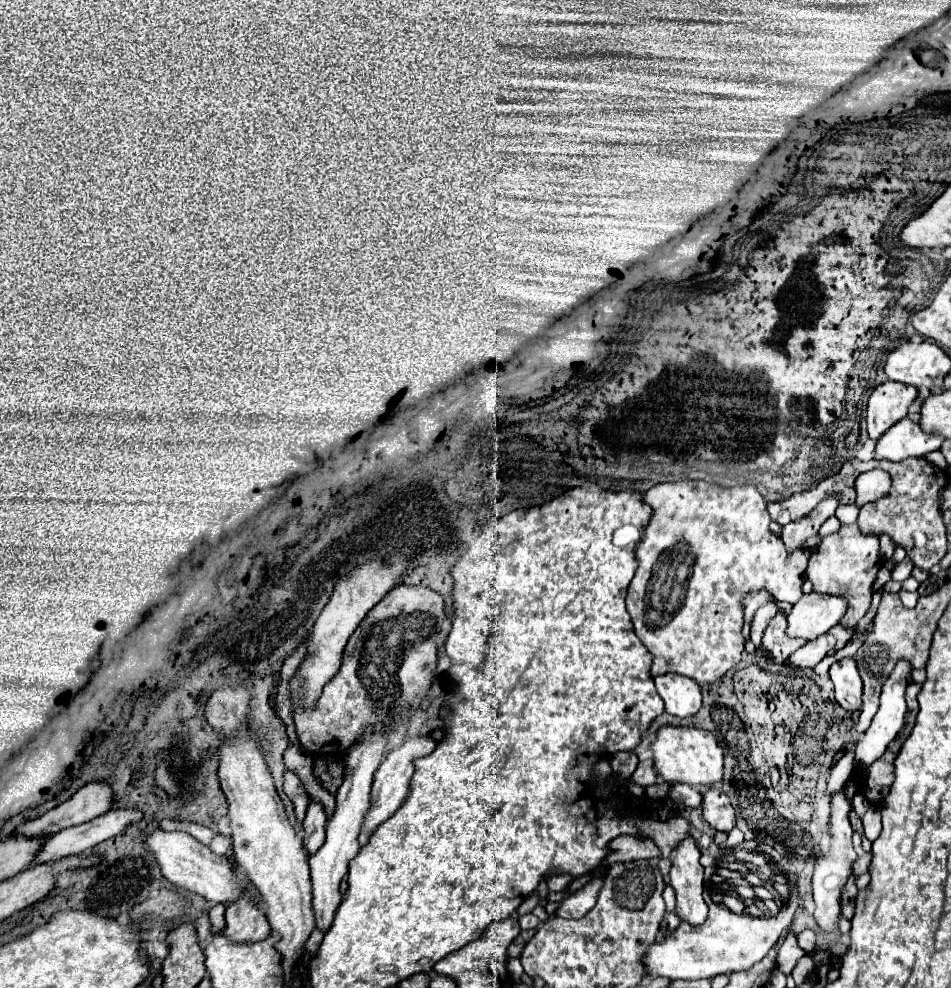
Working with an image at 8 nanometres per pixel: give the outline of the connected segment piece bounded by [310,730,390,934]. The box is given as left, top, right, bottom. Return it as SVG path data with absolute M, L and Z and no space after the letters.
M378 730L376 734L368 734L368 738L364 736L358 744L354 744L348 752L346 752L346 776L342 786L338 788L336 794L336 812L332 816L332 820L326 824L326 842L322 844L322 848L310 856L310 880L312 880L312 908L314 908L314 918L316 918L316 928L322 930L324 934L330 930L334 914L340 906L340 882L342 878L348 874L348 864L350 860L358 854L360 846L358 846L358 834L360 834L360 826L362 820L366 816L366 810L370 806L370 786L372 786L372 776L378 770L382 758L384 758L384 748L388 742L386 730Z

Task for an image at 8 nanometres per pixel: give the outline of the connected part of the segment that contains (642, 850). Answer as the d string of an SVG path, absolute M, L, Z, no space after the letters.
M620 836L612 844L612 854L604 860L606 866L614 862L632 862L632 860L652 860L660 856L658 846L650 838L632 838L632 836Z

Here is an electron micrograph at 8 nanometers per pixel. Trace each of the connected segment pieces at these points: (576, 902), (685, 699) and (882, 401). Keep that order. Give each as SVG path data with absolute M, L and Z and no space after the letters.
M594 878L592 882L588 882L578 892L566 896L560 902L560 908L558 908L556 914L562 916L562 918L580 918L580 916L584 916L586 912L590 912L590 908L594 908L594 904L598 900L598 894L600 894L600 888L602 888L602 878Z
M664 674L654 678L658 694L666 704L666 712L678 718L694 716L702 706L700 686L692 678L678 674Z
M900 382L880 384L868 400L868 436L878 442L884 430L892 428L900 418L908 414L910 404L918 396L918 390Z

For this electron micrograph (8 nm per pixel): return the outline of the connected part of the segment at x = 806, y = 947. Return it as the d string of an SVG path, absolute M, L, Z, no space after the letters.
M802 930L798 936L798 946L804 950L804 952L810 952L814 948L814 940L816 940L816 934L812 930Z

